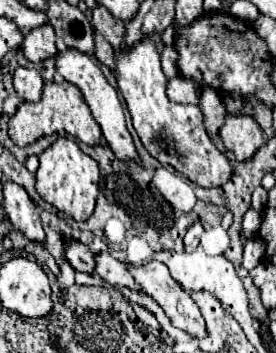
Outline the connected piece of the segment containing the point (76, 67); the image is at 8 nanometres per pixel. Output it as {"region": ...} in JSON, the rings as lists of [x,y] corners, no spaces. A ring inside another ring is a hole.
{"region":[[[66,50],[66,52],[60,52],[56,56],[56,72],[68,80],[70,84],[78,86],[80,92],[84,94],[84,100],[86,104],[90,106],[90,112],[94,116],[94,120],[100,124],[102,128],[102,134],[108,142],[108,146],[112,148],[112,152],[122,160],[122,162],[130,162],[130,160],[138,160],[138,152],[134,148],[134,140],[132,140],[132,134],[128,132],[126,128],[126,120],[124,120],[124,110],[122,110],[122,102],[118,100],[118,94],[116,90],[108,84],[108,80],[104,78],[100,66],[86,54],[82,52],[76,52],[76,50]]]}

